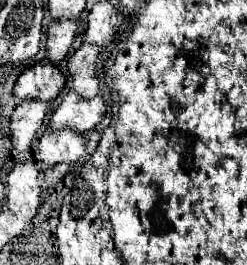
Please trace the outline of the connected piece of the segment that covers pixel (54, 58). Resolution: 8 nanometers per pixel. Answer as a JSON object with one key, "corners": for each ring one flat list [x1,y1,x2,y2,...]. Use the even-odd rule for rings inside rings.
{"corners":[[54,20,46,32,46,60,52,64,58,64,70,50,74,36,78,32,78,22,66,22,66,20]]}

